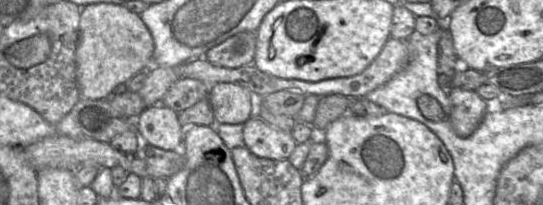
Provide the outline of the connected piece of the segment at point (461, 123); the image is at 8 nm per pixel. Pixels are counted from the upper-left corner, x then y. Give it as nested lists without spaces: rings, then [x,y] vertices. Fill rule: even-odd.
[[[451,88],[451,124],[456,135],[462,138],[472,135],[489,110],[489,104],[476,91]]]

